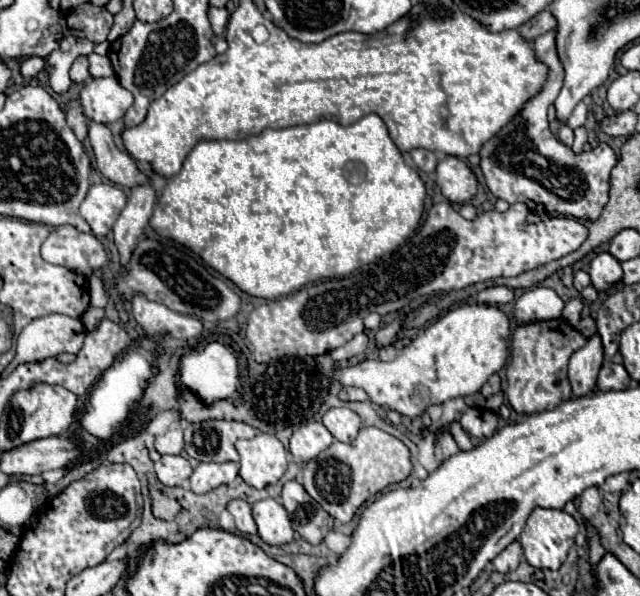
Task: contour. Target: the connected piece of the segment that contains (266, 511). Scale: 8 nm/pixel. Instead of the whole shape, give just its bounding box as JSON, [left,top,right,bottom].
[253,499,293,545]

